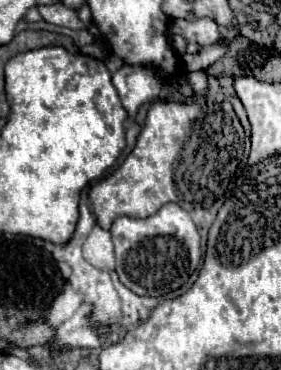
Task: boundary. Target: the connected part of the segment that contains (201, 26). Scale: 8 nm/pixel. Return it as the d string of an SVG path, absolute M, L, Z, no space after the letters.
M198 18L198 20L170 20L170 32L180 34L186 42L198 42L200 46L214 44L222 40L222 32L218 24L210 18Z

